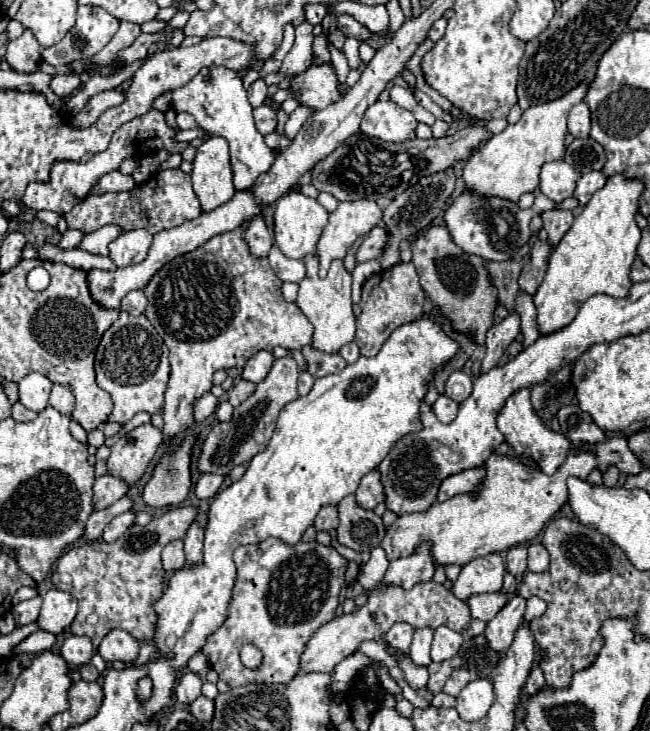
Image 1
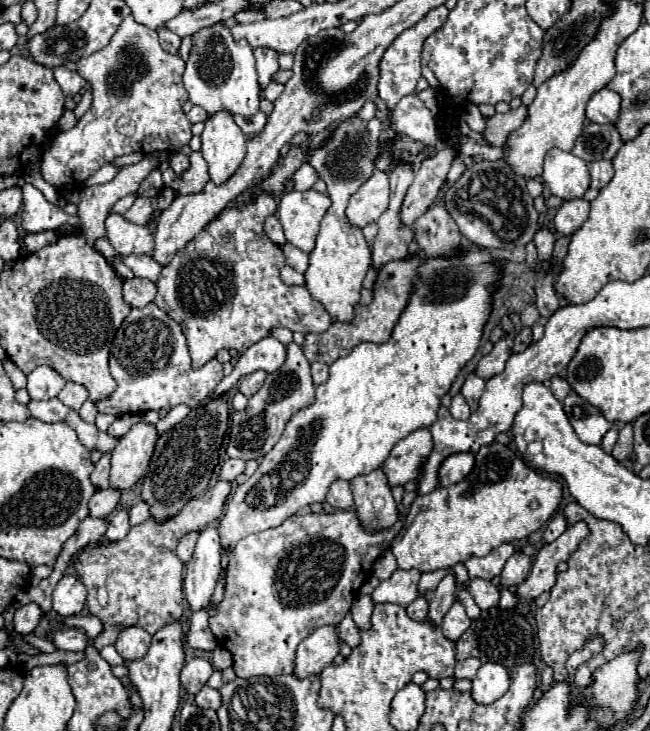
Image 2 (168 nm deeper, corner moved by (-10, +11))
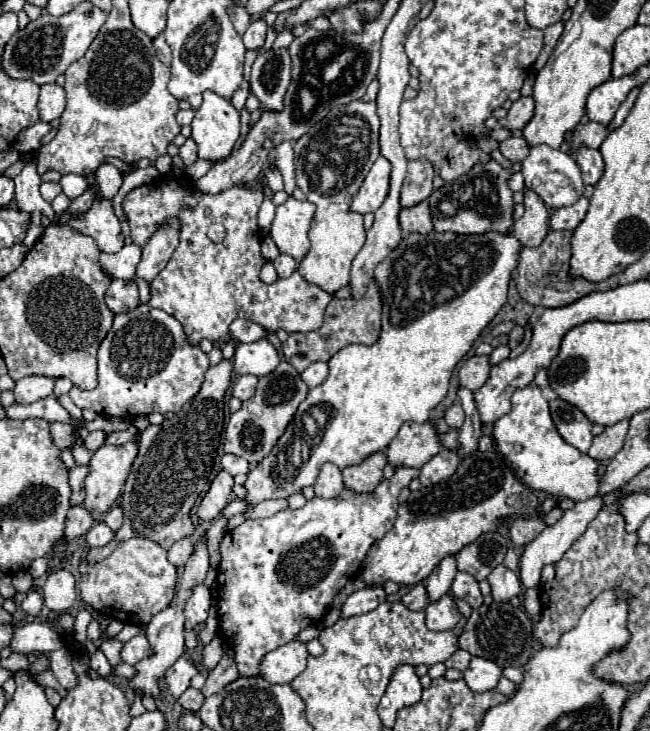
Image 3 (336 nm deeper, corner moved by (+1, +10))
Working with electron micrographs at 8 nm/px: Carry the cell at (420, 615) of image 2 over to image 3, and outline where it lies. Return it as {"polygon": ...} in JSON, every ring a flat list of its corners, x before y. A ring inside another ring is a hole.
{"polygon":[[423,582,415,584,415,586,409,590,409,594,405,594,405,596,401,598,401,602,403,602,409,610,425,610,427,604,429,604,425,584,423,584]]}

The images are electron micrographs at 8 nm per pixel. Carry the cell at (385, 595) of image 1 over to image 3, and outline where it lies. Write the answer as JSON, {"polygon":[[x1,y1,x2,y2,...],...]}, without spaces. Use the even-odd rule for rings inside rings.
{"polygon":[[293,640,263,658,261,676,271,684,289,684,305,670,307,658,309,652,305,642]]}

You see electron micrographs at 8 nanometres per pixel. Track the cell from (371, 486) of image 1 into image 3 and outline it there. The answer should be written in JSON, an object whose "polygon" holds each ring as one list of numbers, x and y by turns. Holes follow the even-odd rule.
{"polygon":[[405,422,399,434,387,446,385,456,393,468,421,468,439,450,441,444,437,444,437,430,431,422]]}

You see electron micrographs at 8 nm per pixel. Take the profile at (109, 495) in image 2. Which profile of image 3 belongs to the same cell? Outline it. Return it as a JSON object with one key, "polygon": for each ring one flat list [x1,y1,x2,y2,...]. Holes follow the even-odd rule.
{"polygon":[[71,506,69,514,67,514,67,522,65,522,65,540,73,542,79,536,83,536,91,526,95,524,91,512,85,506]]}

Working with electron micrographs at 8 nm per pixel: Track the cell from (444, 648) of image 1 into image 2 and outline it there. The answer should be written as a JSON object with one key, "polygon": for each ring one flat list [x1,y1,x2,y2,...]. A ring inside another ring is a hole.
{"polygon":[[456,601,450,611,444,615,442,619,442,633,450,639,450,641,458,641,460,635,470,627,470,619,464,611,464,605,460,601]]}

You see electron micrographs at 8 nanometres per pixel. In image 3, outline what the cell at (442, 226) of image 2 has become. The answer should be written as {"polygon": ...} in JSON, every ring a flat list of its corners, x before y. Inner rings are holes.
{"polygon":[[419,202,413,208,403,208,399,214,399,224,401,224,403,232,407,232,407,234,433,232,433,220,431,220,431,212,429,212,429,204]]}

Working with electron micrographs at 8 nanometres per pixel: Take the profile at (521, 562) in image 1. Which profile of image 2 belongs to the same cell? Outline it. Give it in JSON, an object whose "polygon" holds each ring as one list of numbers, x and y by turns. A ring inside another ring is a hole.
{"polygon":[[514,553,514,555,506,561,506,565,504,565,502,573,500,573,502,585,504,585,506,589,520,585,520,583,528,577,530,567,532,567,532,559,530,559,528,555,518,555,518,553]]}

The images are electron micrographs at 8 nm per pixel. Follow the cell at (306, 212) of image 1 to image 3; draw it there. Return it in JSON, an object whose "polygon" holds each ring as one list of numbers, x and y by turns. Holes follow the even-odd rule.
{"polygon":[[289,196,287,202,277,206,269,234,277,244,279,252,289,254,297,260,301,260,307,254,309,250,307,232,313,214,315,214,315,206,309,200,299,202]]}

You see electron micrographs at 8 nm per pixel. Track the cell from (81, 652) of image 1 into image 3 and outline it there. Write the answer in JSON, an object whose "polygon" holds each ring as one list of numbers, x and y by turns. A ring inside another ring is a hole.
{"polygon":[[37,620,19,626,15,630,15,636,11,642,11,650,21,652,21,654,29,654,33,650,53,652,63,646,65,646,65,642,59,636,59,632,53,630,51,626,47,626,45,622,37,622]]}

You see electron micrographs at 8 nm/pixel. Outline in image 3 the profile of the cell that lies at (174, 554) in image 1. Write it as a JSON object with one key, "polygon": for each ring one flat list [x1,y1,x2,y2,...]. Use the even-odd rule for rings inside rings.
{"polygon":[[181,538,169,548,169,562,181,570,185,566,185,562,189,560,191,552,193,552,193,542,189,538]]}

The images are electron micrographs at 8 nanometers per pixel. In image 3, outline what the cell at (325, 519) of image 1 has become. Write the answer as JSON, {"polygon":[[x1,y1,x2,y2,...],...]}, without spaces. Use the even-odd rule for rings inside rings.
{"polygon":[[325,464,317,476,315,482,315,494,319,498,337,498,343,490,343,480,341,480,341,470,337,470,337,466,333,464]]}

